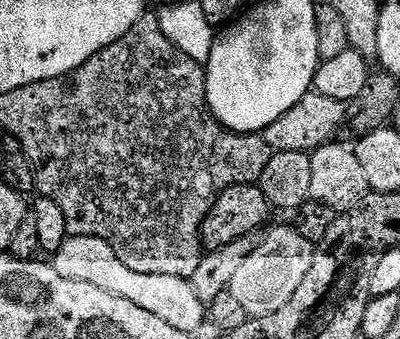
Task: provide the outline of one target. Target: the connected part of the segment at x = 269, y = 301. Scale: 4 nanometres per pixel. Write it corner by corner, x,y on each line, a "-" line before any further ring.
293,226
273,228
266,234
265,241
258,243
253,253
242,259
239,270
235,270
229,280
227,291
243,306
249,318
275,314
275,310
283,310
283,306
291,302
291,294
295,294
303,278
307,278
314,251
314,245
304,240

